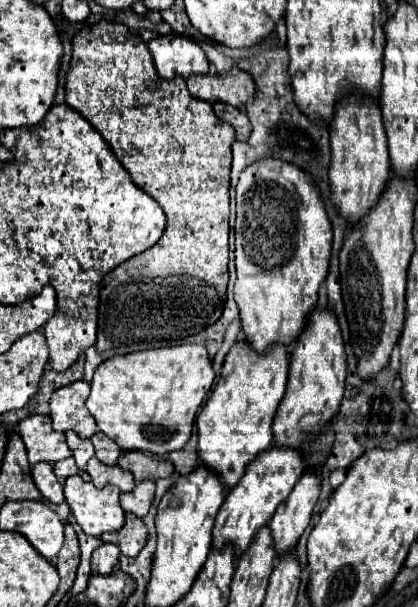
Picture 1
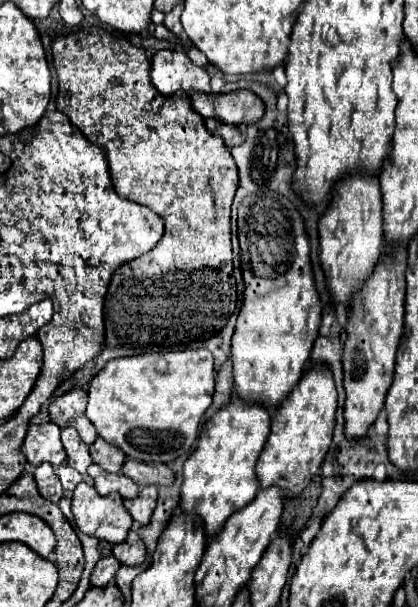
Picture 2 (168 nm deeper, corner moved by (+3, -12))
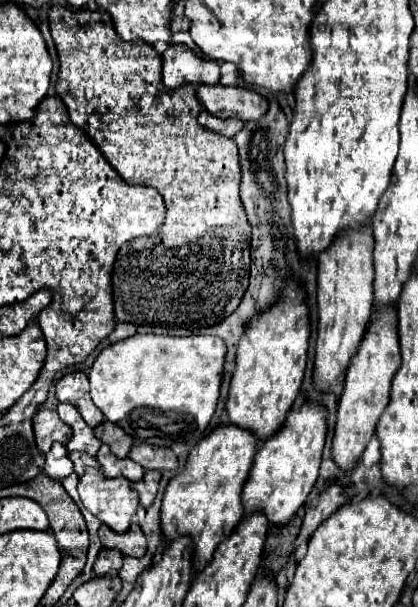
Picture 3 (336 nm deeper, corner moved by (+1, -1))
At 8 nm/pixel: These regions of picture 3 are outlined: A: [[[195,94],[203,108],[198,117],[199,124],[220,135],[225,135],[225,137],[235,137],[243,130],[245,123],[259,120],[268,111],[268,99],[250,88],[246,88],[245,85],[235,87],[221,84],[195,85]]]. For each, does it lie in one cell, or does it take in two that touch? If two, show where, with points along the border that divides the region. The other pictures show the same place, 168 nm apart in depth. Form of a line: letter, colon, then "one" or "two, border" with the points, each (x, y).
A: two, border (203, 109), (221, 118), (232, 116), (245, 122)

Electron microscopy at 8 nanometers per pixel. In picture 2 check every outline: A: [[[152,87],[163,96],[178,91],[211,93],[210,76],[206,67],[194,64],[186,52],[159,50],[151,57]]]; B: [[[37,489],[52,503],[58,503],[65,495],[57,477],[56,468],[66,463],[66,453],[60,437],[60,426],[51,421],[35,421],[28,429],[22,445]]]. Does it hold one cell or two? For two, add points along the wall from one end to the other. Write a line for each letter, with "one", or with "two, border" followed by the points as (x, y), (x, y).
A: one
B: two, border (55, 469), (48, 462), (43, 462), (32, 470)

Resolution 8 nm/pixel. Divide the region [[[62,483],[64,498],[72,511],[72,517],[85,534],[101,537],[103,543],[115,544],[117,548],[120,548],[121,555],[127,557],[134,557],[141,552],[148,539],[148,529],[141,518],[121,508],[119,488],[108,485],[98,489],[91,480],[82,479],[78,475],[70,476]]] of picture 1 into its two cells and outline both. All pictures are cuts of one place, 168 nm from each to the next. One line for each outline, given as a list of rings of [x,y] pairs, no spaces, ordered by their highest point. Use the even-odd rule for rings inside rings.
[[[70,476],[63,481],[63,491],[65,501],[72,511],[72,517],[77,522],[77,526],[82,528],[85,534],[101,537],[101,534],[120,530],[125,521],[125,510],[121,508],[119,496],[120,489],[113,485],[98,489],[91,480],[82,479],[80,476]]]
[[[125,512],[124,525],[115,532],[101,534],[103,543],[115,544],[120,548],[121,555],[134,557],[141,552],[148,539],[148,529],[132,512]]]

